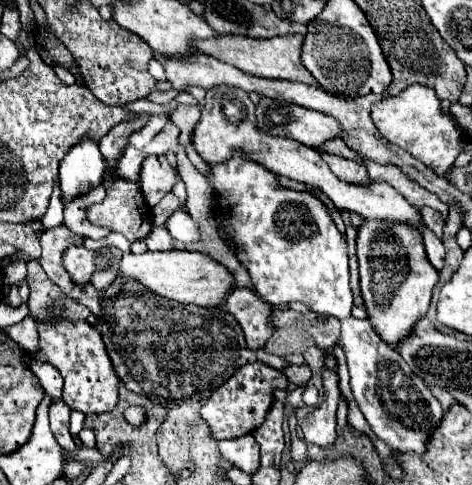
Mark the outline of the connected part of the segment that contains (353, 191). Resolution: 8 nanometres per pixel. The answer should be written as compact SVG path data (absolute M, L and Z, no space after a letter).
M219 86L207 90L205 104L201 106L201 122L193 130L193 142L197 146L199 156L205 162L223 162L231 156L233 148L243 148L245 154L261 164L265 164L269 170L287 176L295 182L301 184L313 184L325 196L341 210L357 212L361 218L367 220L399 220L399 222L409 222L417 228L421 228L421 216L417 208L413 208L391 184L377 180L367 184L363 188L361 184L343 184L323 162L321 154L313 148L307 148L295 140L289 138L277 138L277 136L267 136L255 128L255 104L249 100L249 94L243 92L241 88L231 88L231 86Z

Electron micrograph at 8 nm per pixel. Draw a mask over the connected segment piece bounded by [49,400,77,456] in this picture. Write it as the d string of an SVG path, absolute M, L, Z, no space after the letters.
M57 400L51 404L49 408L49 418L51 418L51 430L53 430L53 436L57 438L59 446L69 452L71 456L77 454L77 446L75 442L71 440L71 434L69 434L69 420L70 420L71 408L63 402L63 400Z

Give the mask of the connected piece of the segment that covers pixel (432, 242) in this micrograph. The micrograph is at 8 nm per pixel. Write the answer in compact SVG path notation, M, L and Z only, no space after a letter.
M423 228L423 242L427 248L427 256L431 260L431 264L441 270L443 268L443 260L445 260L445 248L443 248L443 240L435 236L433 230Z

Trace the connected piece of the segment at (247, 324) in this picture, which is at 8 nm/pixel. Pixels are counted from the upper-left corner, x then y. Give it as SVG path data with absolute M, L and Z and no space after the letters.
M235 288L223 306L239 320L249 350L263 348L275 332L271 324L273 308L267 302L263 302L253 290Z

